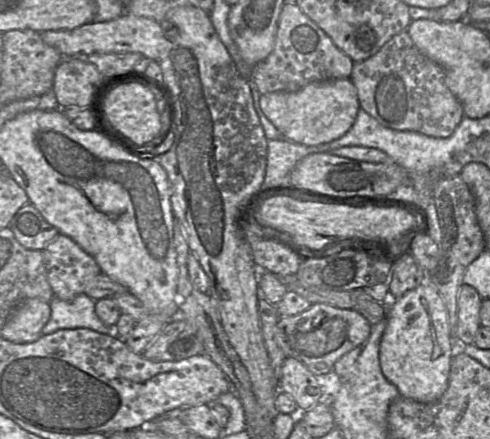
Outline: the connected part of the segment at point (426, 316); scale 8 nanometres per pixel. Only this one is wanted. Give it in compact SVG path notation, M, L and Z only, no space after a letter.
M433 283L420 284L397 299L390 297L379 361L383 375L396 386L400 396L422 403L440 399L448 387L456 343L450 336L447 309Z

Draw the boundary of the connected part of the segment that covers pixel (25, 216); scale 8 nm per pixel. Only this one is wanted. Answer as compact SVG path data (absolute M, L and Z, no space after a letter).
M30 203L22 206L13 216L9 228L16 240L26 249L43 250L59 234Z

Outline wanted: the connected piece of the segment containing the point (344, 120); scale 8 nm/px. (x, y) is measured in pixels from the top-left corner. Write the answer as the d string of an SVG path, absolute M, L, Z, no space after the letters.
M348 78L311 82L293 92L261 94L260 108L284 139L316 146L343 136L354 124L360 105L356 87Z

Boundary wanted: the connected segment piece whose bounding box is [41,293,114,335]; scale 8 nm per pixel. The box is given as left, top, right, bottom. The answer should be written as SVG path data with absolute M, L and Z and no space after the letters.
M85 293L78 294L70 301L53 297L49 302L51 315L41 334L51 334L60 329L88 328L102 334L114 334L95 312L95 301Z

